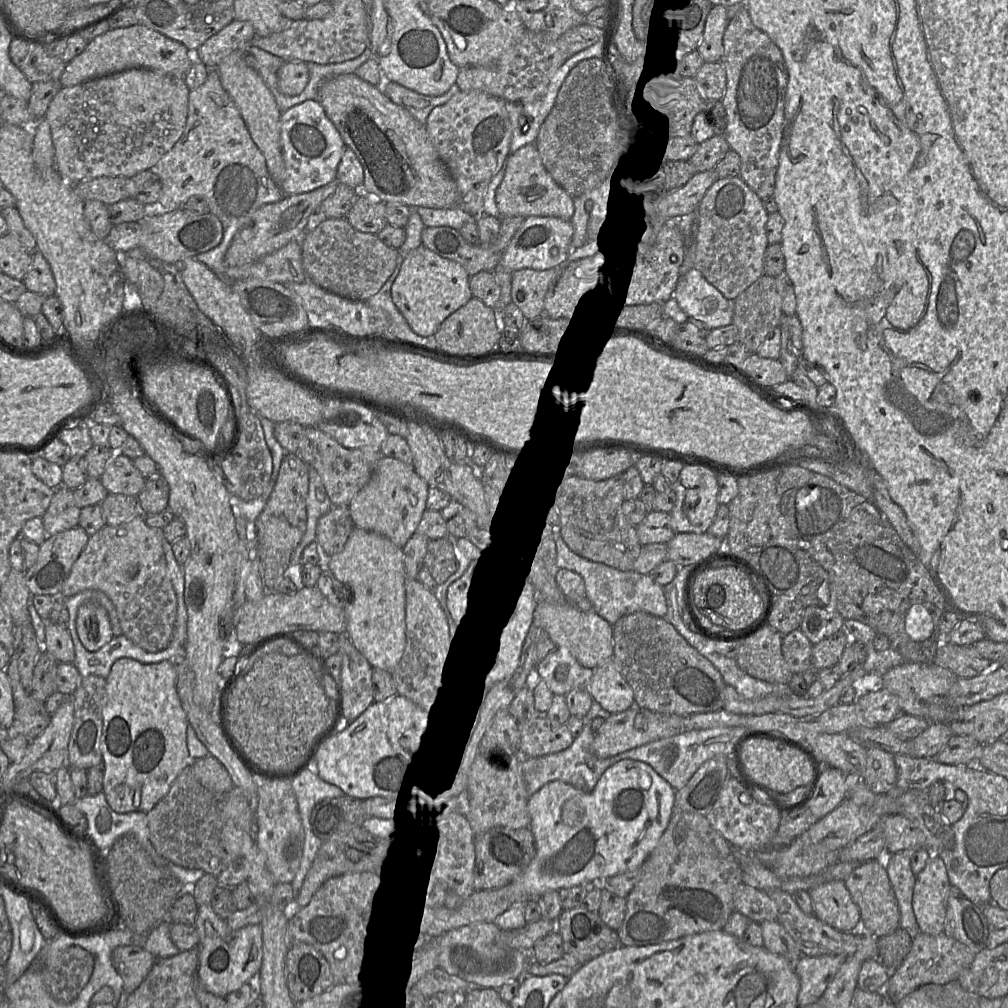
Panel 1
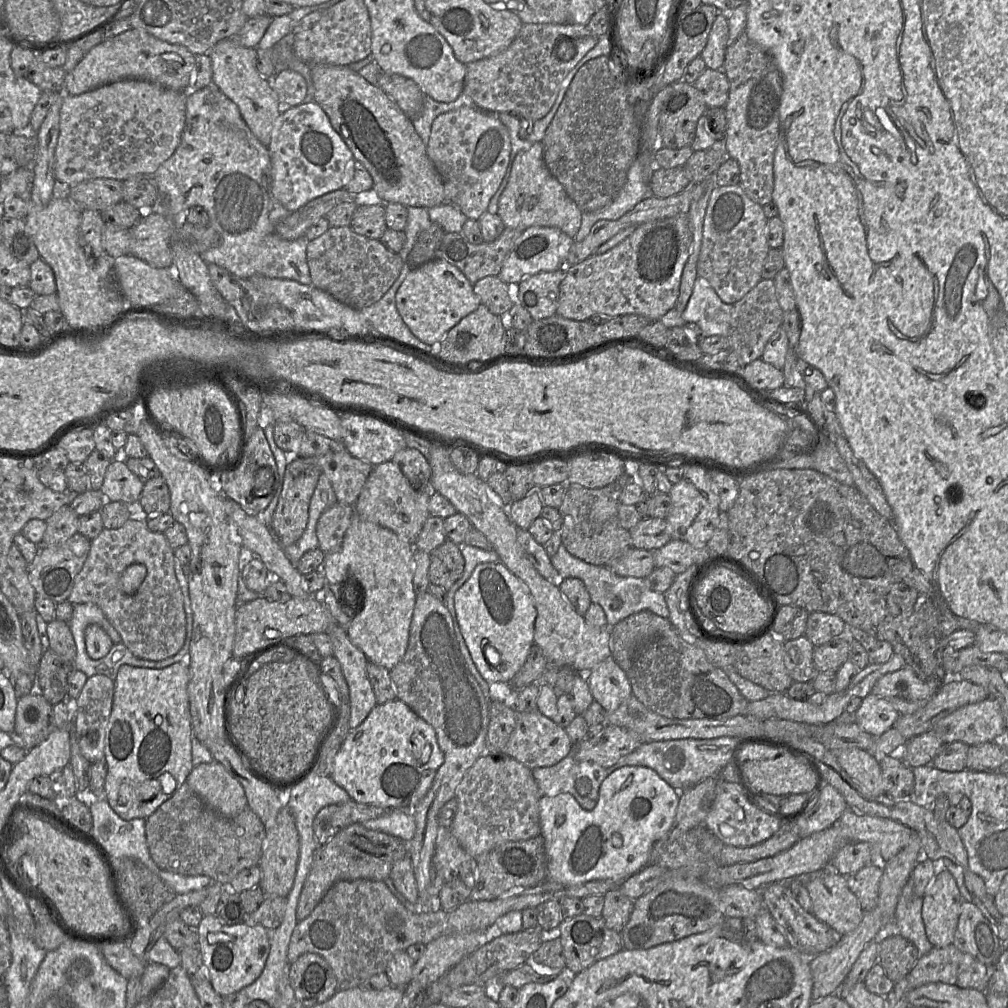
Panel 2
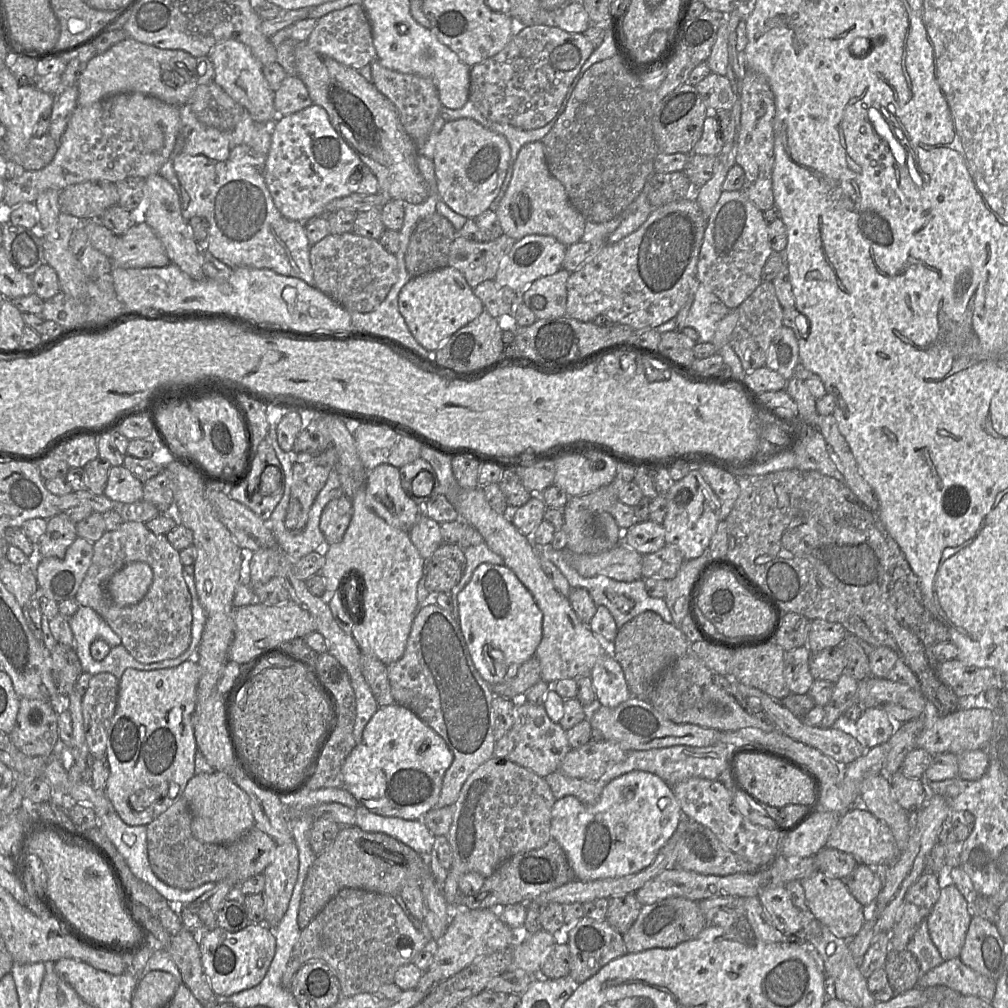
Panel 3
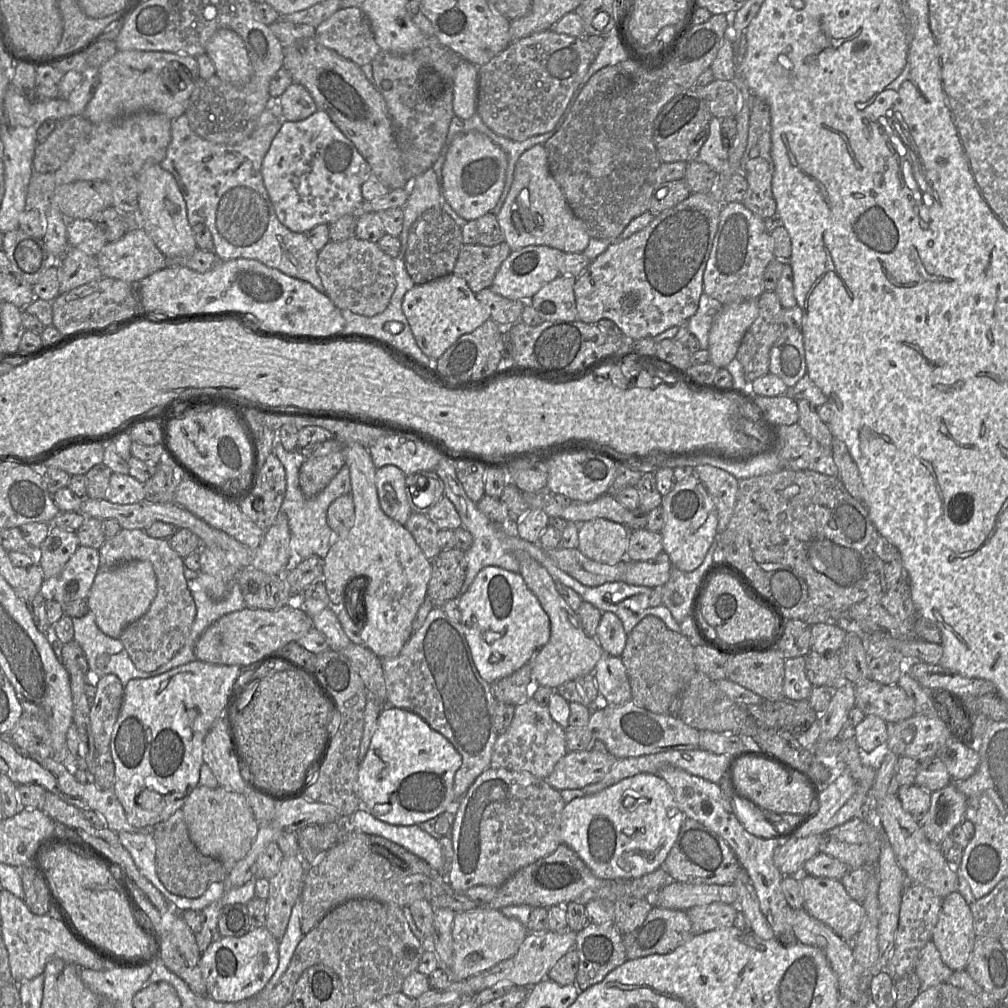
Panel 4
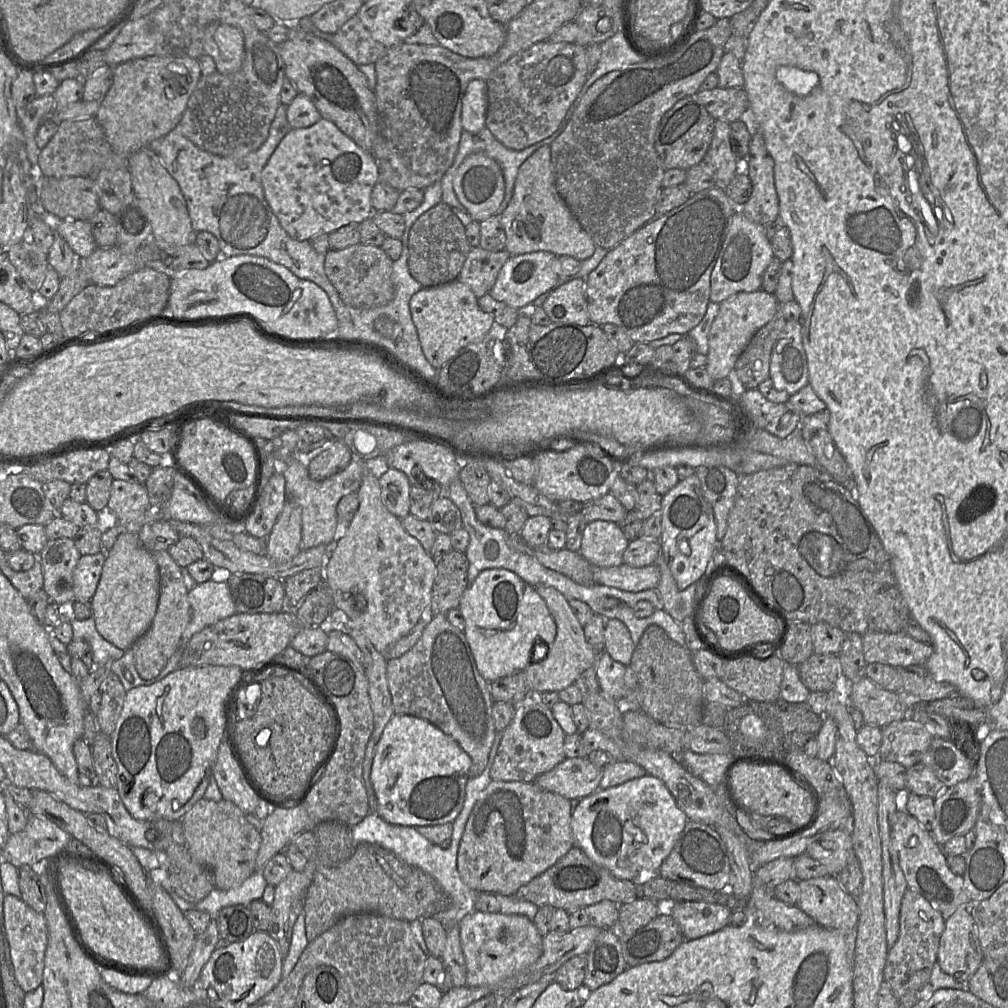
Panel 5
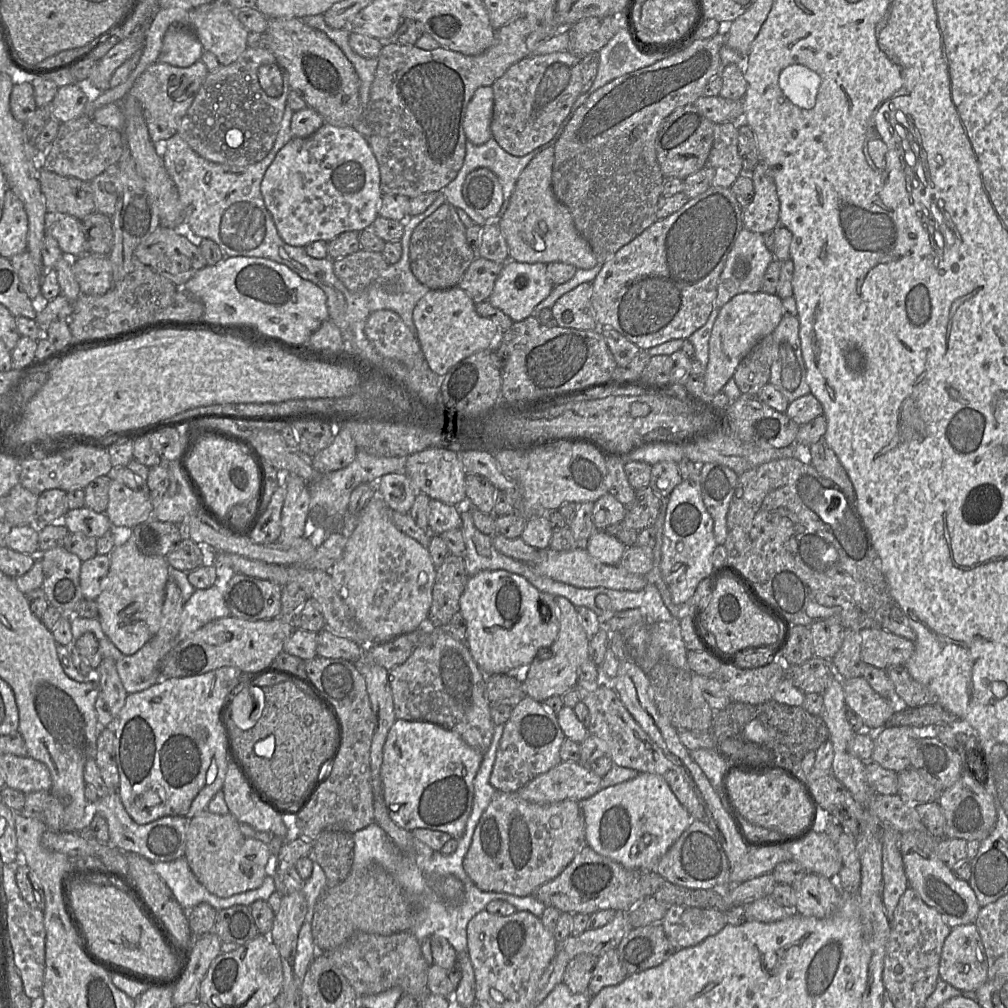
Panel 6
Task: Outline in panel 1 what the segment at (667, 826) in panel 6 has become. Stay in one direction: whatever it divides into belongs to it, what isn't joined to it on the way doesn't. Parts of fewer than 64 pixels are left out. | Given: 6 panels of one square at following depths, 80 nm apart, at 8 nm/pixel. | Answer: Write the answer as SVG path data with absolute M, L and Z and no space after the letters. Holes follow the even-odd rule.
M631 759L620 760L614 765L608 767L601 775L594 789L590 793L583 793L573 786L559 780L551 781L545 784L538 791L529 796L527 804L528 812L530 815L529 829L533 834L535 842L535 856L528 864L528 866L511 883L513 883L514 886L523 888L523 890L528 893L531 899L534 899L538 898L547 891L558 892L562 888L570 888L574 886L595 887L587 885L591 883L600 885L599 883L604 882L606 879L612 876L638 870L651 854L651 852L656 848L660 838L662 837L669 824L675 803L675 793L676 790L649 764ZM569 800L574 801L582 809L580 817L572 825L566 824L562 820L563 806Z

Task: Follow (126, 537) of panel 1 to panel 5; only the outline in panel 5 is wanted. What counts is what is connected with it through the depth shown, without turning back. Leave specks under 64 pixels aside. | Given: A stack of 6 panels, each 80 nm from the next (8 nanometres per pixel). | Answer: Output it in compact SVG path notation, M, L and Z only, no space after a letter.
M168 550L150 553L159 568L160 594L158 606L150 627L130 648L133 652L137 672L145 680L155 678L168 663L178 648L182 634L192 616L192 609L188 602L189 591L184 584L182 568L173 560Z

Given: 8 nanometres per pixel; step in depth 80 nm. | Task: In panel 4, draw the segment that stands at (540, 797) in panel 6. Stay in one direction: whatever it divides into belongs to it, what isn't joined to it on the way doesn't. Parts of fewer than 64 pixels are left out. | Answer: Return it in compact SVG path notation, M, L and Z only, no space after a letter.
M567 751L545 781L554 789L581 789L599 782L618 761L609 752Z

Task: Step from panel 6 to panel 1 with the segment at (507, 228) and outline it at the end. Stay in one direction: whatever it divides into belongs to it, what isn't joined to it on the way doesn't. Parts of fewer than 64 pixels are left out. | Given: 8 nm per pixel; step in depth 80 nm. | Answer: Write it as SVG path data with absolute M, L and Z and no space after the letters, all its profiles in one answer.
M535 143L527 144L508 155L505 176L496 190L496 203L501 218L551 216L570 221L574 214L573 198L548 173Z

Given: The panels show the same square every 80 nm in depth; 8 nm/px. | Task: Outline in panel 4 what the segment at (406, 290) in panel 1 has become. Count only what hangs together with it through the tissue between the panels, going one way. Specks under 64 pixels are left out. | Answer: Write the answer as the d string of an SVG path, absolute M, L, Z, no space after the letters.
M454 273L415 285L404 295L402 310L417 345L433 359L438 359L460 336L473 332L490 318L466 281Z

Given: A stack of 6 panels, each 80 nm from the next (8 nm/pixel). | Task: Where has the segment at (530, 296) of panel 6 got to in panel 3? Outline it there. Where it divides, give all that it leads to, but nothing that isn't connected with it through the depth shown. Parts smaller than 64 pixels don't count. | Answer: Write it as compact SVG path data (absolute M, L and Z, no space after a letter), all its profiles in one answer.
M532 234L517 240L500 266L494 281L500 287L507 287L523 293L537 279L550 276L562 268L567 247L552 236Z

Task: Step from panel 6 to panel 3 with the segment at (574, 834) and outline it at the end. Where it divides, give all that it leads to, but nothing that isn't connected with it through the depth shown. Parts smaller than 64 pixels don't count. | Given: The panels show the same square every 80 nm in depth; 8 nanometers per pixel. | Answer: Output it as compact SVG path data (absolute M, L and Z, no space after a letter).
M493 756L471 773L454 804L453 819L447 834L452 850L452 865L442 893L448 905L456 905L456 897L461 893L458 881L462 875L476 872L487 878L510 857L545 846L552 839L551 810L556 800L544 777L506 759Z

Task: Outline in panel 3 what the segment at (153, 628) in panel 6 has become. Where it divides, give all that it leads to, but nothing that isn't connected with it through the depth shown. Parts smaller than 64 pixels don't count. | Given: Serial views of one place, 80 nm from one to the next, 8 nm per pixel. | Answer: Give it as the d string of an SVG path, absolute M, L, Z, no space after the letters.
M132 562L117 571L108 582L108 592L119 606L140 602L153 581L151 567L143 562Z

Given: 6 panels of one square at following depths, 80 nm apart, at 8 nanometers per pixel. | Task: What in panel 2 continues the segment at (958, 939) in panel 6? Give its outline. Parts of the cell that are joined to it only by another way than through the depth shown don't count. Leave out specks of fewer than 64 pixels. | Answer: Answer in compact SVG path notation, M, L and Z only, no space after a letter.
M938 868L922 897L922 918L933 947L953 944L964 899L951 873Z

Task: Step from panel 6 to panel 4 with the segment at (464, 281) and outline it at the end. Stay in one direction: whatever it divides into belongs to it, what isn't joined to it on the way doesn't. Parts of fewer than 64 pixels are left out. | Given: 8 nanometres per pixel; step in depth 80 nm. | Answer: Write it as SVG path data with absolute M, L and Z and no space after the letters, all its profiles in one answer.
M506 241L495 246L463 244L453 273L463 278L474 294L489 288L511 249Z

